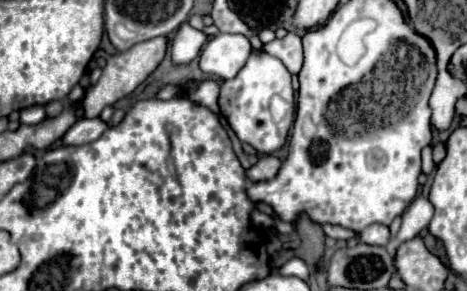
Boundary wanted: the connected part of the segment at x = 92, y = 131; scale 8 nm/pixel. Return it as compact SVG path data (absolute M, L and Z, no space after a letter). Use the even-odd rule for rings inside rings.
M98 117L96 119L80 119L78 123L74 123L66 131L66 135L62 137L62 145L86 145L86 143L92 143L102 135L102 131L106 127L108 125L102 123Z

